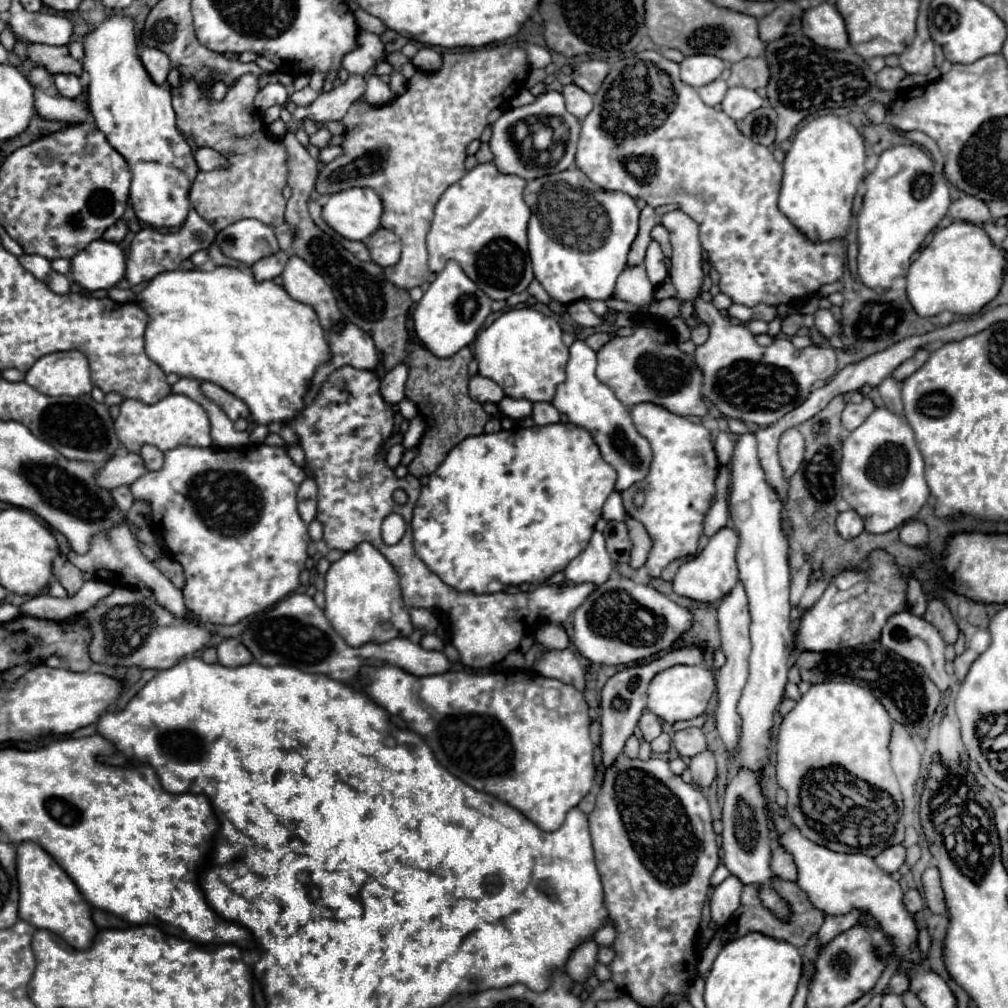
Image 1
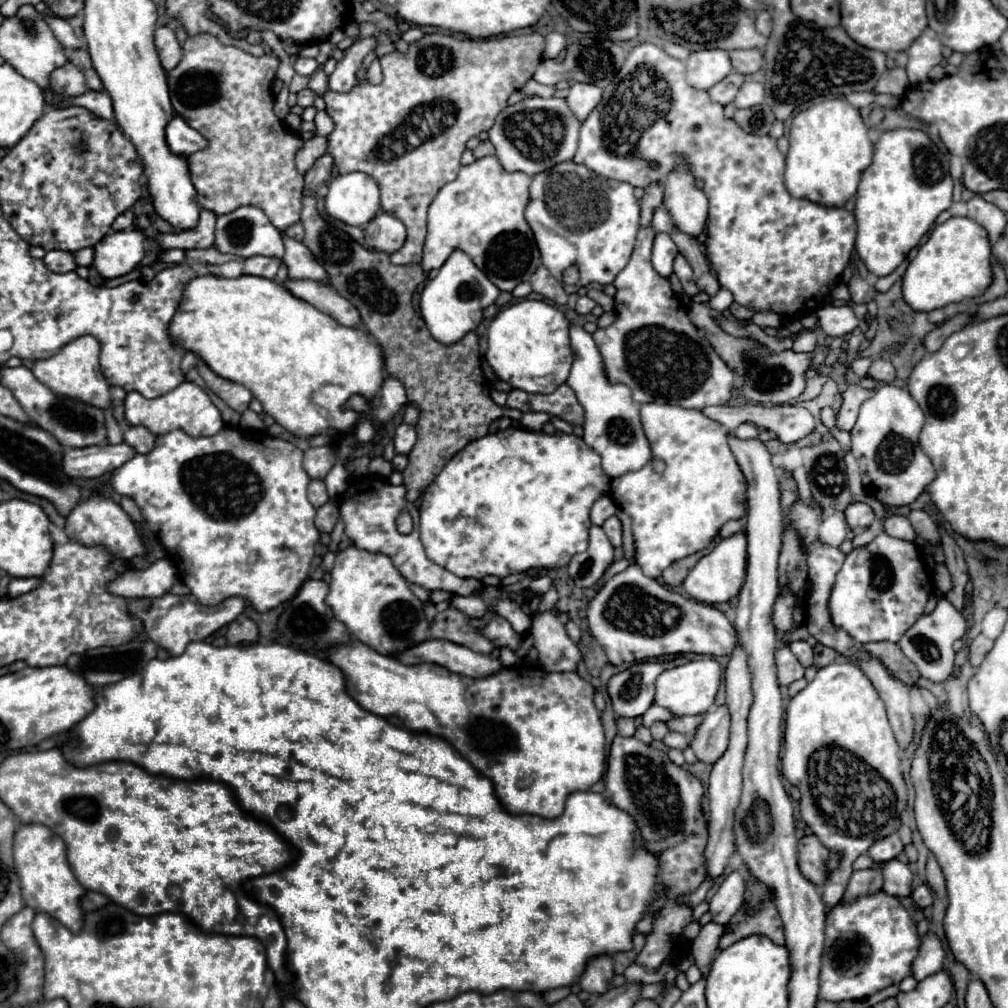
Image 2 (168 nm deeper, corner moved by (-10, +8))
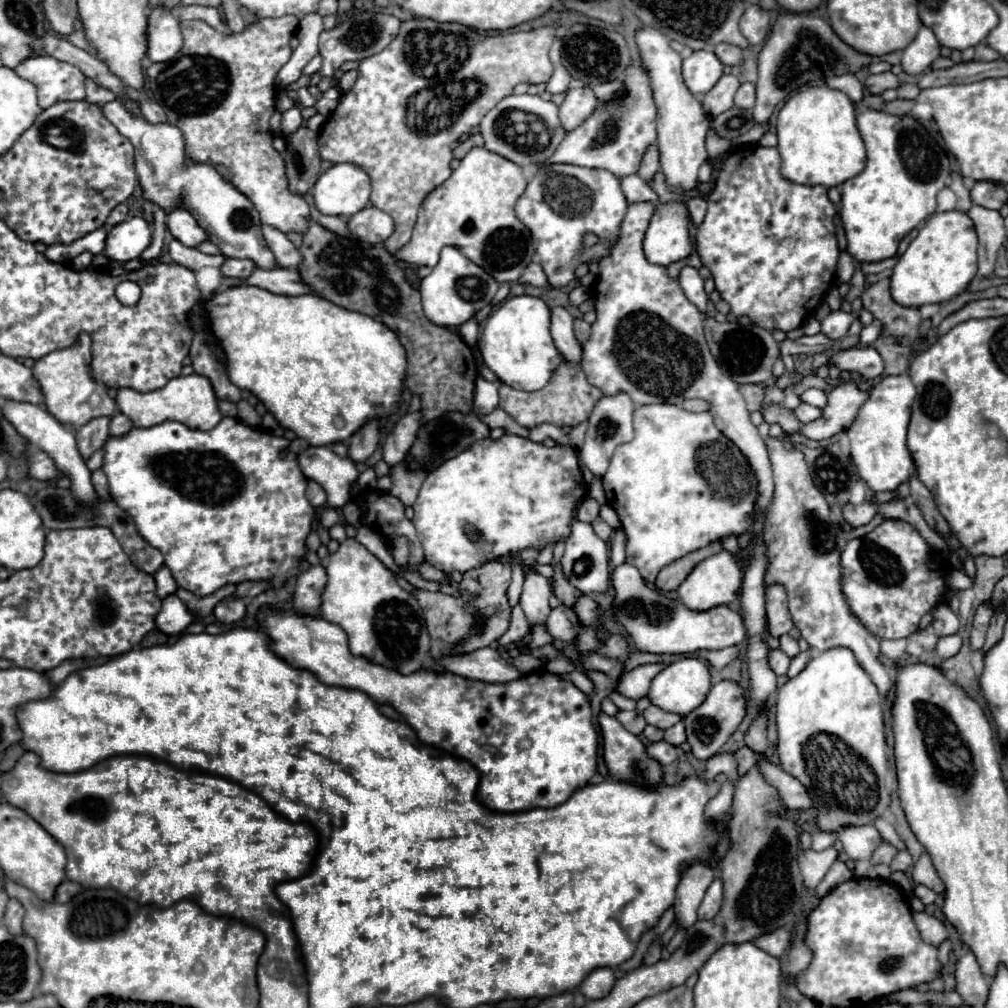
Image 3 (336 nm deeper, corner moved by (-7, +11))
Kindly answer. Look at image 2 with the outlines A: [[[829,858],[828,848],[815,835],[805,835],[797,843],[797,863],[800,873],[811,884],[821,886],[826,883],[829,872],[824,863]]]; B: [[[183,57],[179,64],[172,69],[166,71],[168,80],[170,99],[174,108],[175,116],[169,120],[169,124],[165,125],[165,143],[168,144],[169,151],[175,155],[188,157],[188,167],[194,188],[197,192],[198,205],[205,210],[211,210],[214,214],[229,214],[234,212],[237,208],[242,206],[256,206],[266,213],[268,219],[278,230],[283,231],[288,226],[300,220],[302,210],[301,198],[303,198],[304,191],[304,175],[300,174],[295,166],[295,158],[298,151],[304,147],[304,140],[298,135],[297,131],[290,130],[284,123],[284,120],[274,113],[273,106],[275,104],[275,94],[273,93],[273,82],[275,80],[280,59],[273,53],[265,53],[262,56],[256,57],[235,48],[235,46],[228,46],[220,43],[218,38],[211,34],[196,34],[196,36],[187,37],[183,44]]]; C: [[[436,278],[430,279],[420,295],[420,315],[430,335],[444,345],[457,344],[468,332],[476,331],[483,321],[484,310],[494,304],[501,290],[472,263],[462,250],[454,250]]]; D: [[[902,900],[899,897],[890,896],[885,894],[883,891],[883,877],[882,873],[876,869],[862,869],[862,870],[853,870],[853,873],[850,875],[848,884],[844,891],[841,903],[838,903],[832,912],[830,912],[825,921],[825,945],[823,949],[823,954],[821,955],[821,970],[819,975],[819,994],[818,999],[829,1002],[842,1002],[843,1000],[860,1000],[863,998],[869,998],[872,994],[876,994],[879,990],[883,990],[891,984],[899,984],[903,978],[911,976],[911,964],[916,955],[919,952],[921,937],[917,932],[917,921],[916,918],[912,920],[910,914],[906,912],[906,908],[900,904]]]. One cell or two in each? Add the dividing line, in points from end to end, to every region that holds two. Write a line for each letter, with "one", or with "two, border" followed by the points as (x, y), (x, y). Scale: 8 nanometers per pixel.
A: one
B: two, border (175, 115), (179, 115), (207, 141), (204, 149), (186, 156)
C: one
D: two, border (882, 891), (877, 891), (872, 895), (860, 895), (849, 903), (841, 903)

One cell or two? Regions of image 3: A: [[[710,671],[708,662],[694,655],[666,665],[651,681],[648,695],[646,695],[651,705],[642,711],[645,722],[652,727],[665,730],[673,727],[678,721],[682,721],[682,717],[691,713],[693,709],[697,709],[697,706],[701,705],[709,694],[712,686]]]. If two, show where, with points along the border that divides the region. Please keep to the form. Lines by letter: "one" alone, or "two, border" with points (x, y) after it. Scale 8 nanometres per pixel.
A: two, border (651, 704), (667, 710), (682, 716)

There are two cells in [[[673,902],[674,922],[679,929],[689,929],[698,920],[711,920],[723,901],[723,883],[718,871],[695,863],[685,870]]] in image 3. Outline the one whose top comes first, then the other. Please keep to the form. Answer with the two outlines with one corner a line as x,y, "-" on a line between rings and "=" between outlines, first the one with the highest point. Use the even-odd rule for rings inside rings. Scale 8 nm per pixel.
695,863
685,870
677,886
677,898
673,902
674,922
679,929
689,929
698,921
697,909
703,901
705,891
718,871
709,865
=
717,874
711,885
705,891
703,901
697,909
698,920
711,920
719,913
723,901
723,883
720,876

